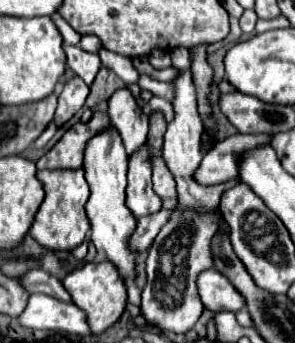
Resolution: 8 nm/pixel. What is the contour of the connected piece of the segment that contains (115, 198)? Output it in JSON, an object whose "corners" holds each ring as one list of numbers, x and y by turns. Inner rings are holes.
{"corners":[[115,126,103,128,93,136,83,152,83,170,89,184,91,196,87,202,87,216,91,220,91,242,97,250,105,250,107,258,117,264,121,276,131,282,135,278,135,252,127,248,127,236,135,230,135,216,131,216,125,206,125,186,127,186,127,154,121,142,121,136]]}

